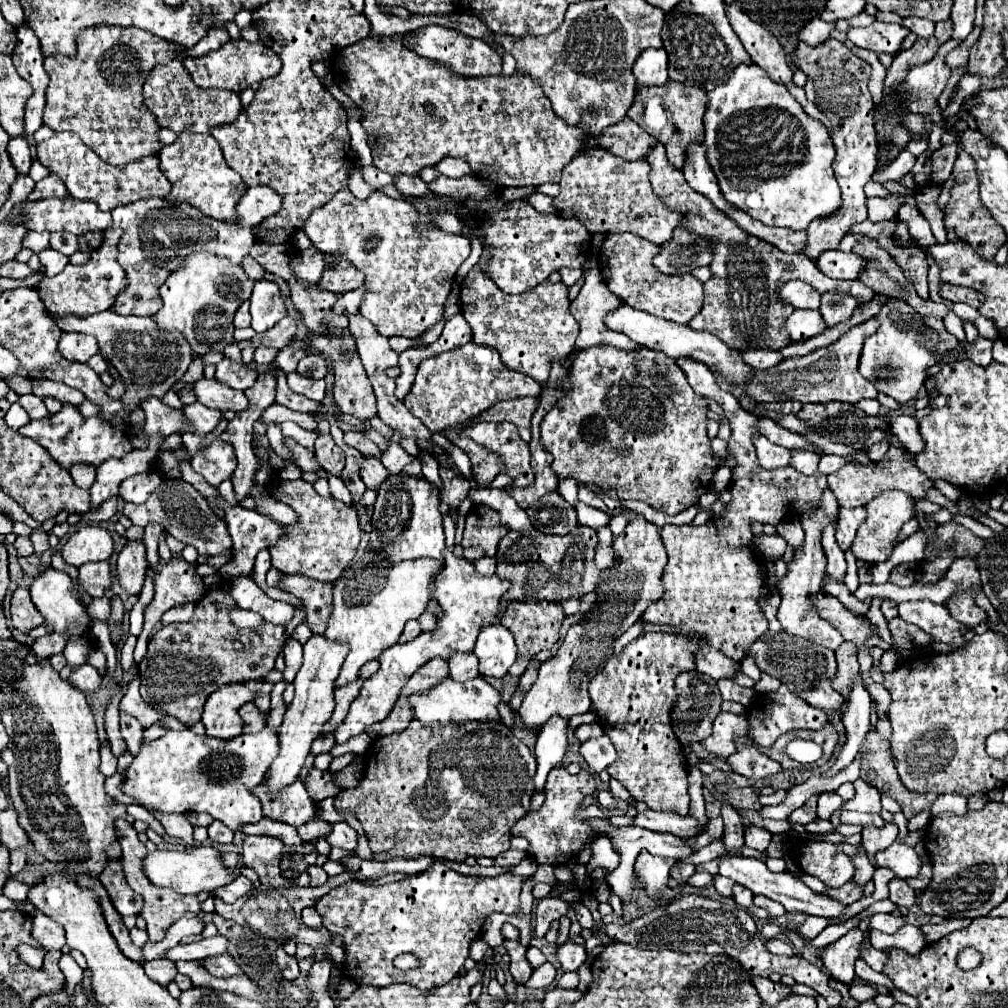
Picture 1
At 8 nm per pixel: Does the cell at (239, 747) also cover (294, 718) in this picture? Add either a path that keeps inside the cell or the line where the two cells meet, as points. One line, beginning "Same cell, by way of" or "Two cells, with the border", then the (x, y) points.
Two cells, with the border (266, 778), (266, 772), (269, 770), (270, 764), (275, 760), (275, 757), (277, 757), (278, 748), (280, 748), (278, 731)

